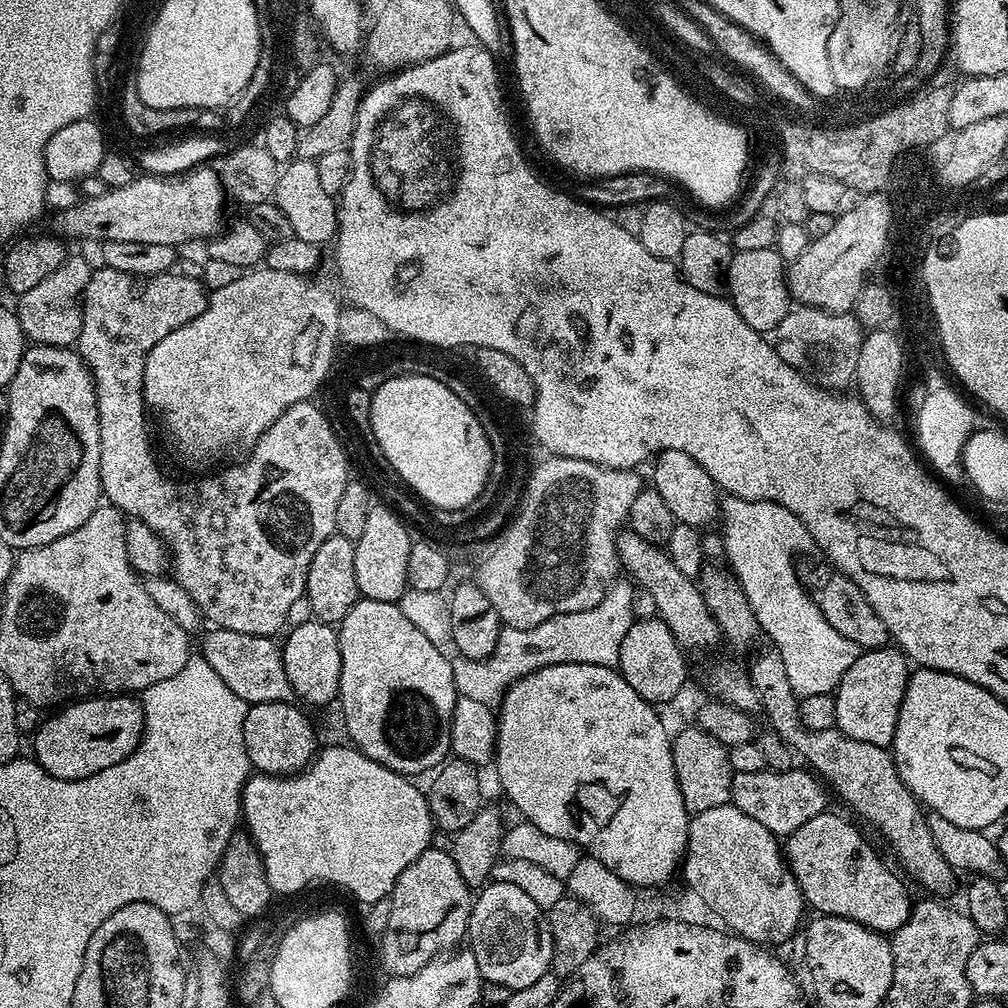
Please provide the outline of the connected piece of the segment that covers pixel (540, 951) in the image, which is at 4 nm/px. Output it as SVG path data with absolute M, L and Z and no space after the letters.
M488 882L479 889L478 895L472 901L472 913L468 919L467 943L470 945L470 951L474 954L474 958L478 958L478 970L481 977L487 982L498 982L502 986L510 989L521 988L522 986L530 986L534 982L538 982L538 978L545 976L552 967L552 931L548 925L548 917L545 909L538 906L538 902L534 902L524 893L518 890L518 886L510 886L510 882Z

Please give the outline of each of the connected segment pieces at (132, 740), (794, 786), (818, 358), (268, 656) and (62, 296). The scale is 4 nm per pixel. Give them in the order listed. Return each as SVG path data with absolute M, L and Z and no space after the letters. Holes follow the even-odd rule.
M132 694L93 695L77 699L52 714L34 732L34 759L59 780L90 778L90 774L130 758L144 737L144 705Z
M767 766L760 772L746 774L735 773L732 777L731 803L742 814L747 814L766 830L770 830L778 838L787 838L798 826L810 822L810 818L818 818L826 810L824 804L825 785L811 771L803 772L799 766L793 766L785 772L772 772Z
M796 306L788 311L782 322L778 322L774 333L774 347L782 362L815 378L821 385L836 390L839 389L840 376L855 377L861 339L862 326L855 315ZM816 347L824 352L816 352Z
M213 627L212 632L204 636L198 648L199 655L218 673L218 678L238 694L248 705L266 702L293 703L297 699L296 691L286 678L284 654L281 645L273 637L258 634L238 634L238 630L226 630Z
M72 254L54 270L54 274L46 274L34 290L26 290L19 297L20 305L14 311L22 326L25 337L32 344L45 344L59 348L72 348L82 330L82 314L84 313L84 288L94 271L93 265L83 255Z

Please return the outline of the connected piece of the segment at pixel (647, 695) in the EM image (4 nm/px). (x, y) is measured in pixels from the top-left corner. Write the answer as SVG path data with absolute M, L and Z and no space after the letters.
M651 616L645 620L633 619L630 630L626 630L626 638L622 638L620 663L618 671L621 676L638 690L638 694L647 704L661 706L672 700L684 688L688 680L688 668L684 665L685 649L670 634L670 626L662 622L659 616Z

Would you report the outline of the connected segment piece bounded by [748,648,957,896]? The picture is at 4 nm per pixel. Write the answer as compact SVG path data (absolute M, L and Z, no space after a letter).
M775 649L759 653L760 660L748 668L748 675L764 710L767 724L783 743L804 758L808 765L862 818L870 822L890 844L901 866L927 893L943 896L956 884L957 873L939 854L930 835L927 815L919 800L897 774L891 753L870 742L860 742L836 728L807 730L801 724L799 699L787 677L786 666Z

